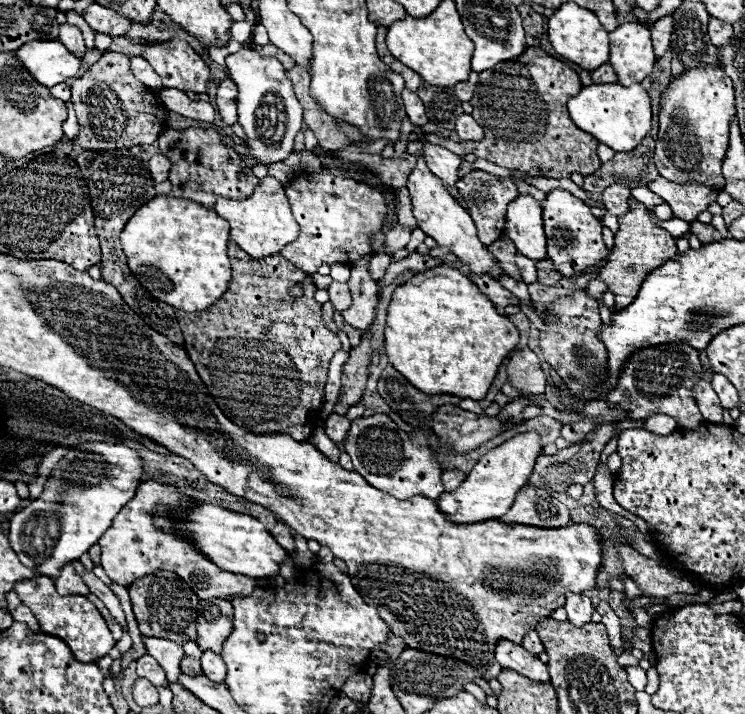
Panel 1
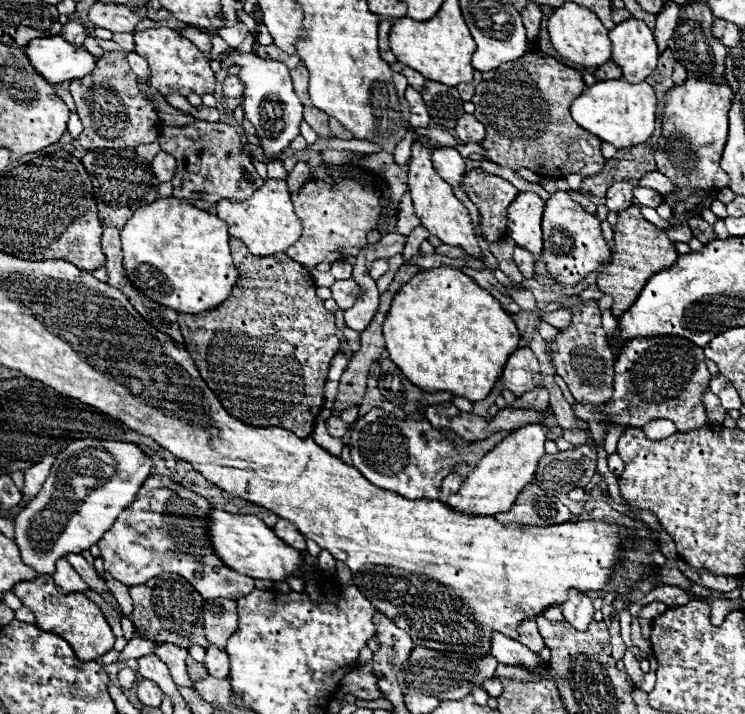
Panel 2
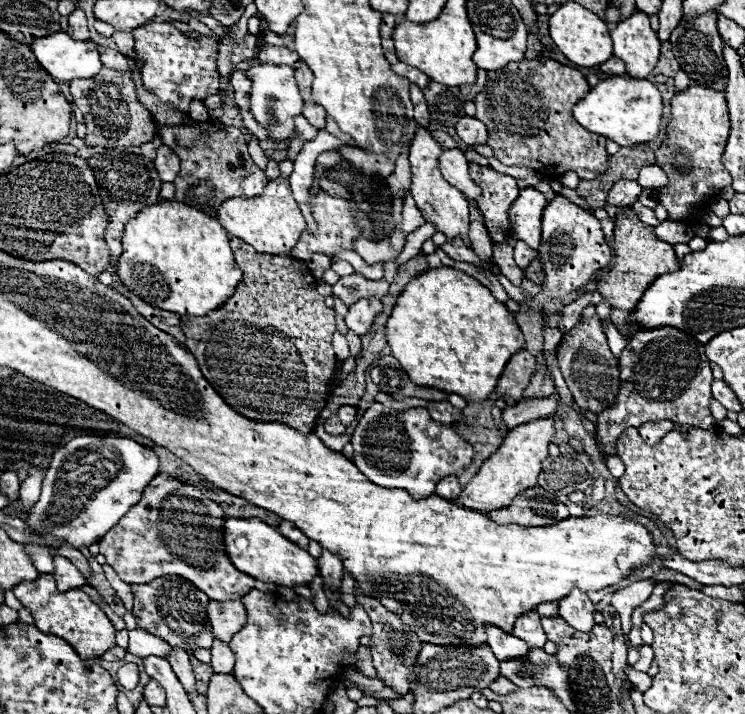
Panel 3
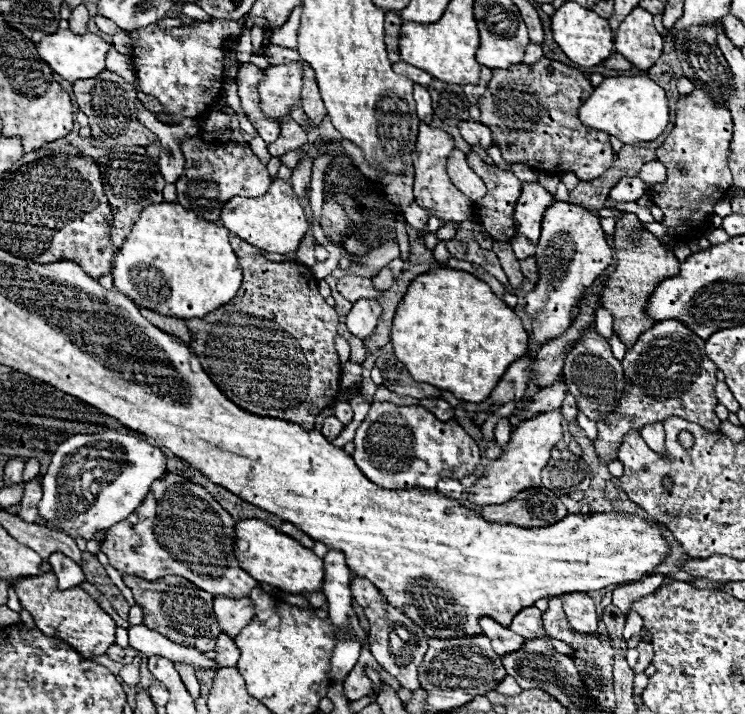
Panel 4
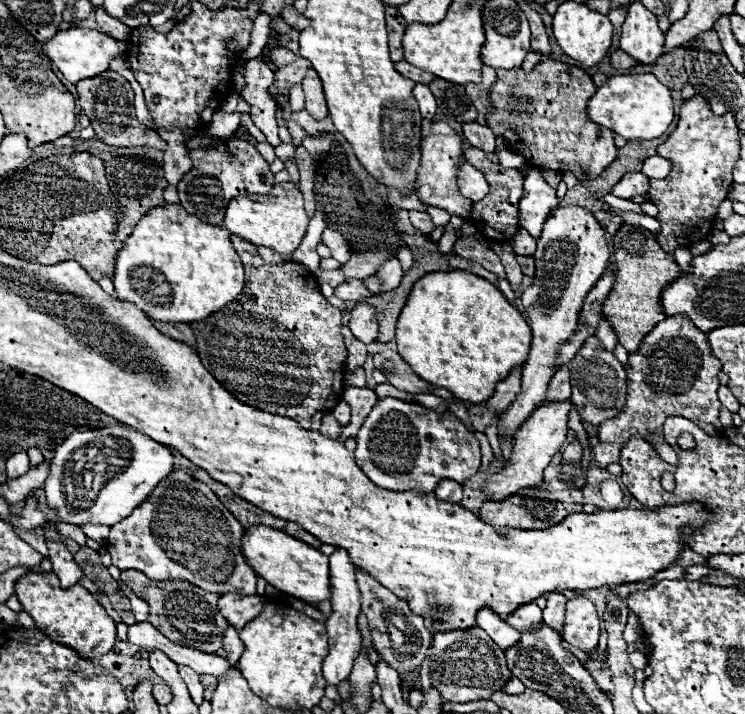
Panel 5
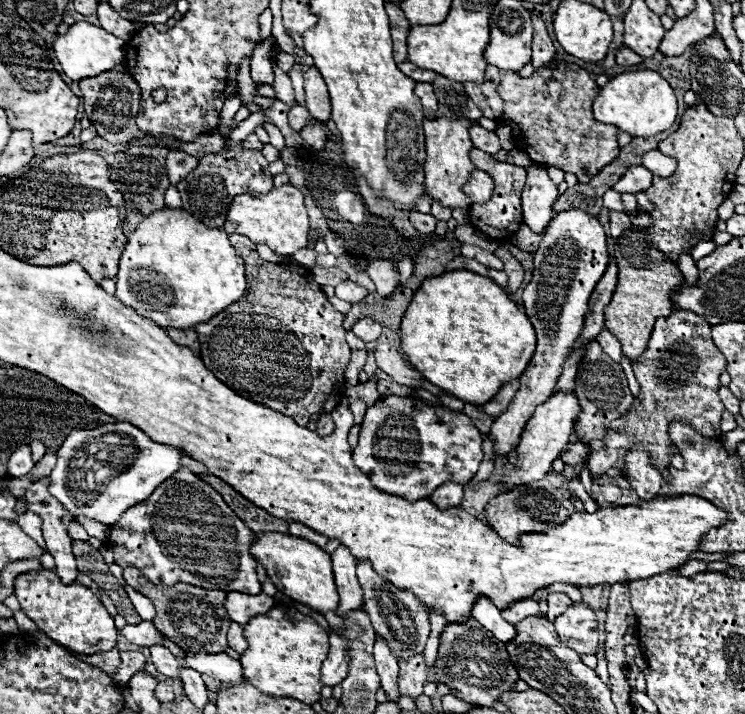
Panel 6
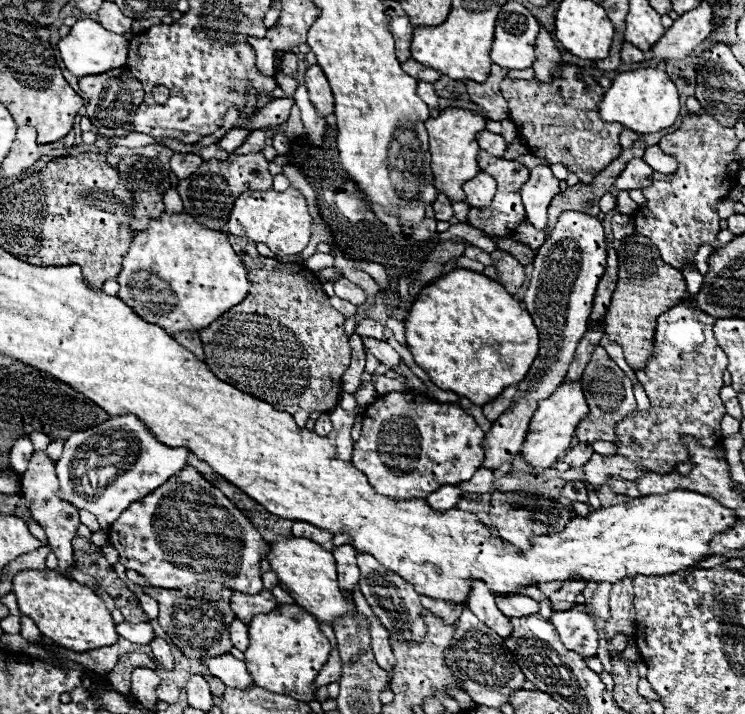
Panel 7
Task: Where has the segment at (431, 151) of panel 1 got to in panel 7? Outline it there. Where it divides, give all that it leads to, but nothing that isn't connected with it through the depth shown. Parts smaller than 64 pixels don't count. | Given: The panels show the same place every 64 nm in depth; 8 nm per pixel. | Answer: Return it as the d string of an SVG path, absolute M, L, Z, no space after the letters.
M478 172L476 178L472 178L464 184L464 192L466 192L466 202L472 208L490 206L492 198L496 194L496 180L492 176L488 176L486 172Z

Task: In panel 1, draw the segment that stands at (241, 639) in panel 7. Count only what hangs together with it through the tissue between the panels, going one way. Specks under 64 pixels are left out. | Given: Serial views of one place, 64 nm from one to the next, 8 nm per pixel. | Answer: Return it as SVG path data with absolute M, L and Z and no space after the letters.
M206 650L200 658L202 662L202 670L204 670L204 676L214 680L214 682L224 682L226 678L226 664L222 660L220 654L214 654L212 650Z

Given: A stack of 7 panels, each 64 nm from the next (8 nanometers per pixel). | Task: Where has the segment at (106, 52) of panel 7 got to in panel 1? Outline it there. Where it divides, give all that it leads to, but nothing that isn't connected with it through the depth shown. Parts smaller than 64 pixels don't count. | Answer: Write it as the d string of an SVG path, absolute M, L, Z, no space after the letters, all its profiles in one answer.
M60 40L28 42L16 50L16 56L30 70L30 74L48 88L76 78L84 70L84 60L70 54Z

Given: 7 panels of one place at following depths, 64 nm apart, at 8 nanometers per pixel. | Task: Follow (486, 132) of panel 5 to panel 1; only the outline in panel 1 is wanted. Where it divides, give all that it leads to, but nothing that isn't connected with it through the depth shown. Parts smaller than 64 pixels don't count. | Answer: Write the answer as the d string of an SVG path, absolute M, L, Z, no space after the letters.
M462 114L458 120L456 120L456 132L460 136L460 140L480 140L484 138L484 130L482 126L470 116L470 114Z

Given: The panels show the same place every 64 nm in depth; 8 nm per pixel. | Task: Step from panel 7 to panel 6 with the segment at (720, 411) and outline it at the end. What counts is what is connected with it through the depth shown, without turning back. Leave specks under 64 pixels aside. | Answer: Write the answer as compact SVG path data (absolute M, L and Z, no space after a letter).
M672 310L670 316L662 316L656 320L648 342L648 352L632 362L636 380L642 388L642 402L634 400L628 414L608 426L608 434L604 438L606 448L590 454L588 468L592 480L604 476L608 468L616 468L622 476L626 476L628 472L624 456L614 456L614 452L644 446L644 450L652 454L654 466L669 482L670 454L680 452L668 436L668 426L674 420L688 422L706 440L718 440L722 436L720 418L724 412L724 404L718 398L718 388L720 374L726 370L726 358L714 346L710 330L712 326L702 316L688 310Z

